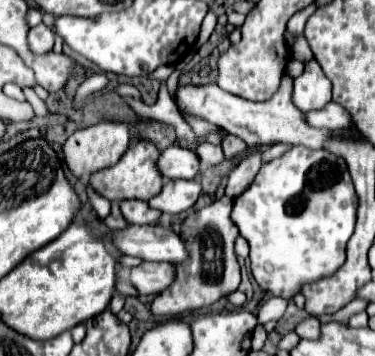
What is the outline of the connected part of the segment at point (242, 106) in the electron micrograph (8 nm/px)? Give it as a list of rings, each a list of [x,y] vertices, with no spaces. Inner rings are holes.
[[[284,75],[280,91],[276,91],[272,99],[262,101],[262,103],[254,103],[254,101],[250,103],[210,83],[208,85],[178,85],[174,97],[182,113],[190,117],[200,117],[212,125],[218,125],[230,135],[236,135],[242,141],[246,141],[248,147],[288,143],[288,145],[304,145],[308,149],[326,149],[326,143],[336,137],[342,137],[342,139],[352,137],[350,131],[332,131],[332,129],[312,127],[306,121],[304,113],[292,103],[292,77],[290,75]]]

